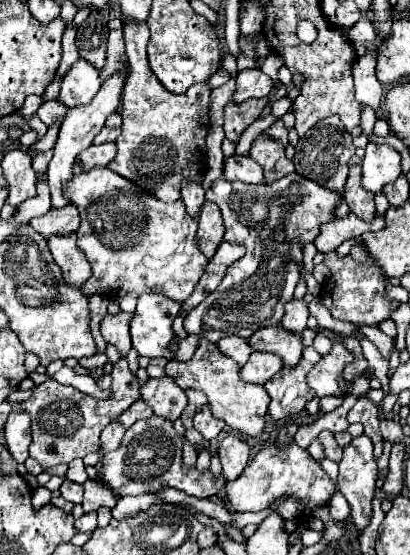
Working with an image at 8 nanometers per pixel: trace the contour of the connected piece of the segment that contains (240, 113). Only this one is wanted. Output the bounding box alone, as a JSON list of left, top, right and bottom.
[223,96,270,142]

